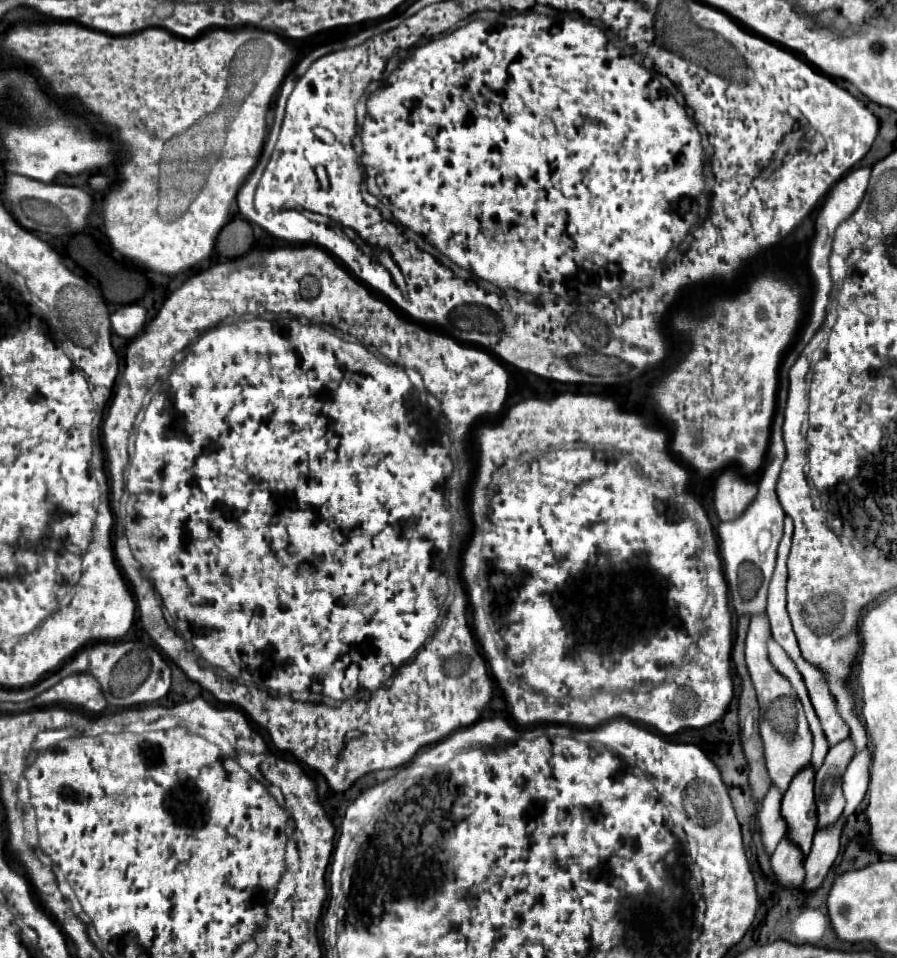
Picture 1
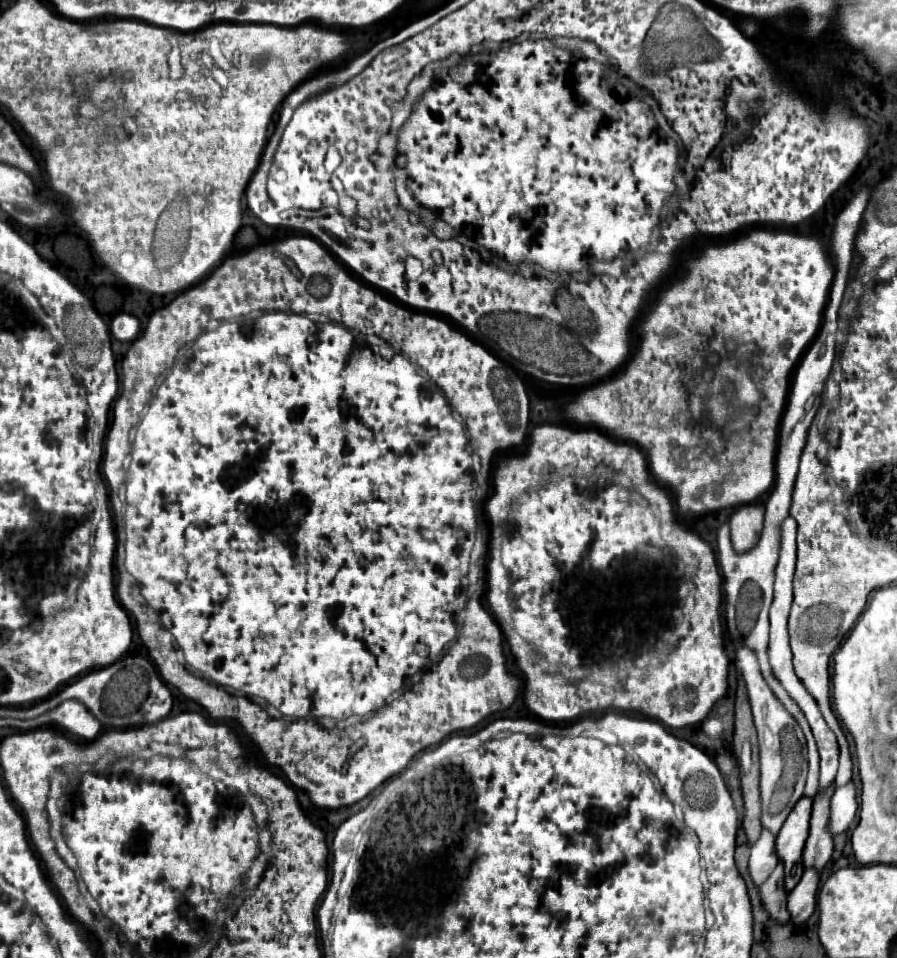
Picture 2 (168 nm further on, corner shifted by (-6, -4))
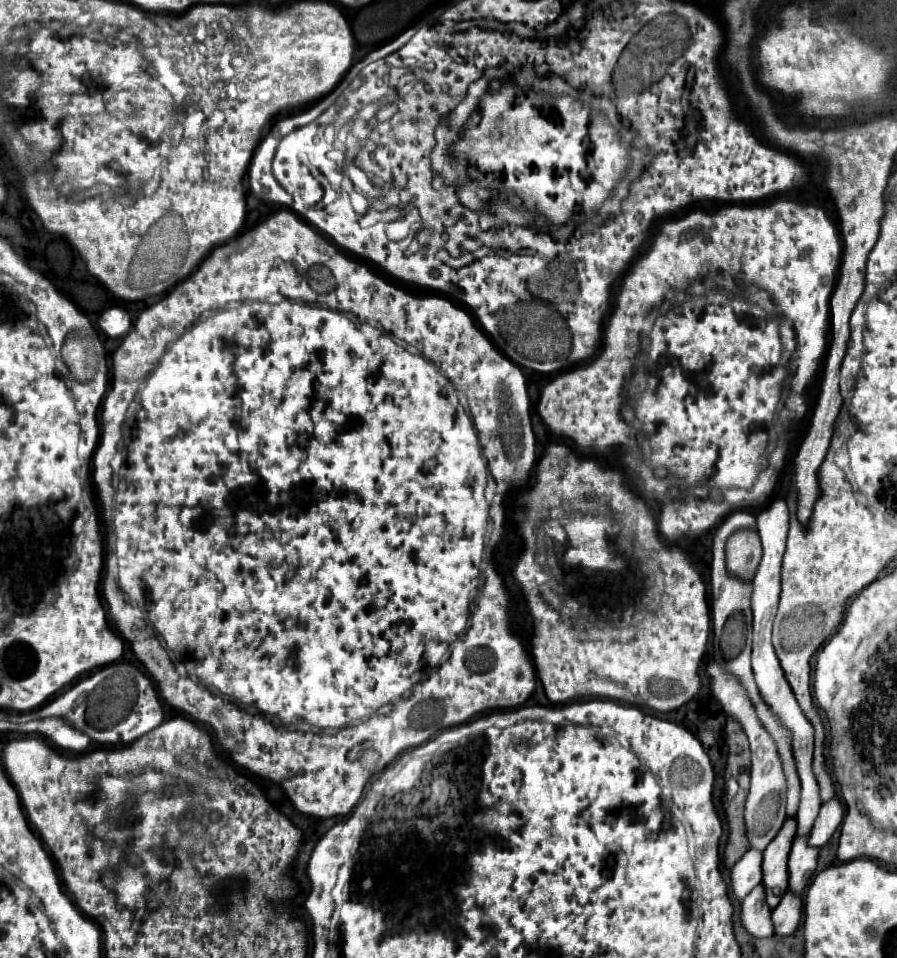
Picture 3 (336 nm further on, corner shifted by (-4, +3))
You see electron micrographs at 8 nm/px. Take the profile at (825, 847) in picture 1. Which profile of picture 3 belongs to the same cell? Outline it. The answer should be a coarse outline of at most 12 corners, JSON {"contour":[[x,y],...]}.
{"contour":[[787,892],[771,912],[775,934],[799,926],[801,898]]}

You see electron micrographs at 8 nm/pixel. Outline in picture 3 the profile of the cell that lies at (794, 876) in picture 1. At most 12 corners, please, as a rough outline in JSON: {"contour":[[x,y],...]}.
{"contour":[[759,884],[741,902],[741,924],[753,938],[773,936]]}

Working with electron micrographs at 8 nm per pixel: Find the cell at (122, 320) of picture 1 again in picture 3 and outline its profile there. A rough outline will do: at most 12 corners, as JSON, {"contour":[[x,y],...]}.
{"contour":[[115,305],[100,313],[97,326],[107,338],[131,330],[129,314]]}

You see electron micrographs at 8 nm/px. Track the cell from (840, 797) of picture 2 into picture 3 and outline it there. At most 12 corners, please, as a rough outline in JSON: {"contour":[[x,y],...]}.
{"contour":[[839,800],[819,810],[807,844],[825,846],[843,820]]}

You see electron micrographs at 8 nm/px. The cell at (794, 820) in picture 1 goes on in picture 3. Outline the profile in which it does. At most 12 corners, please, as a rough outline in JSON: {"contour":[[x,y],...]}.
{"contour":[[787,818],[763,854],[765,898],[773,910],[787,892],[795,820]]}

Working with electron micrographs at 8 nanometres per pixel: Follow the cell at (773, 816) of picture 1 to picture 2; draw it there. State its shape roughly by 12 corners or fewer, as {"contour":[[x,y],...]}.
{"contour":[[763,829],[751,847],[749,873],[761,885],[779,863],[775,839]]}

